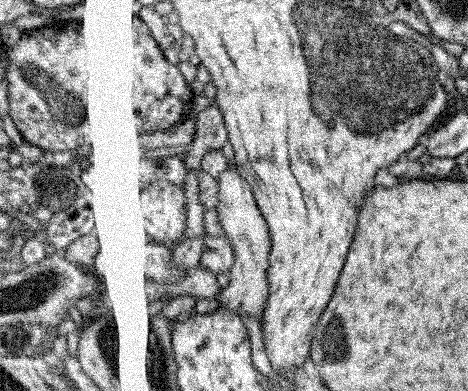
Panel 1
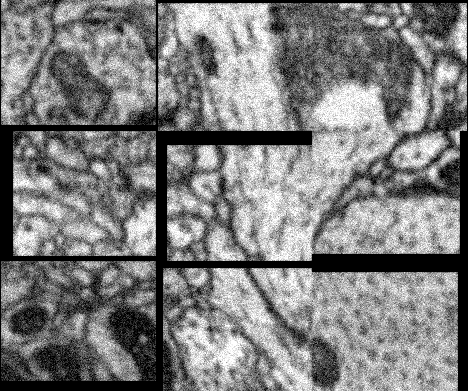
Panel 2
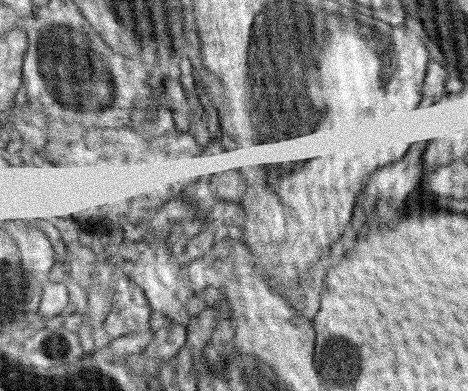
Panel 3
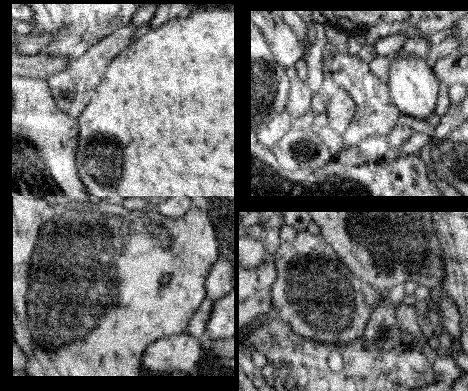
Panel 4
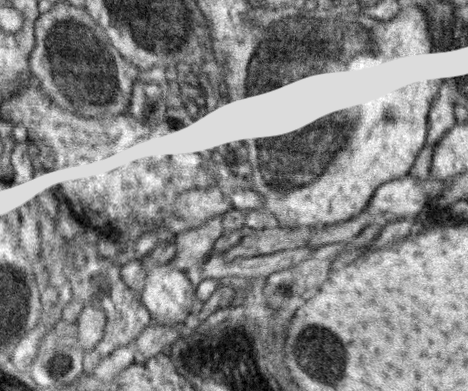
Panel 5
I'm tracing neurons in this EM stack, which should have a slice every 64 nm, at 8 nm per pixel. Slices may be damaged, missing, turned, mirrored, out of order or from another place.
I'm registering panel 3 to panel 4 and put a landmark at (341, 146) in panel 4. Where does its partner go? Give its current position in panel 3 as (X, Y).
(95, 344)

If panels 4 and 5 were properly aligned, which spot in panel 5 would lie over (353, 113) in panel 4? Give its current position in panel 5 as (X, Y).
(104, 320)

